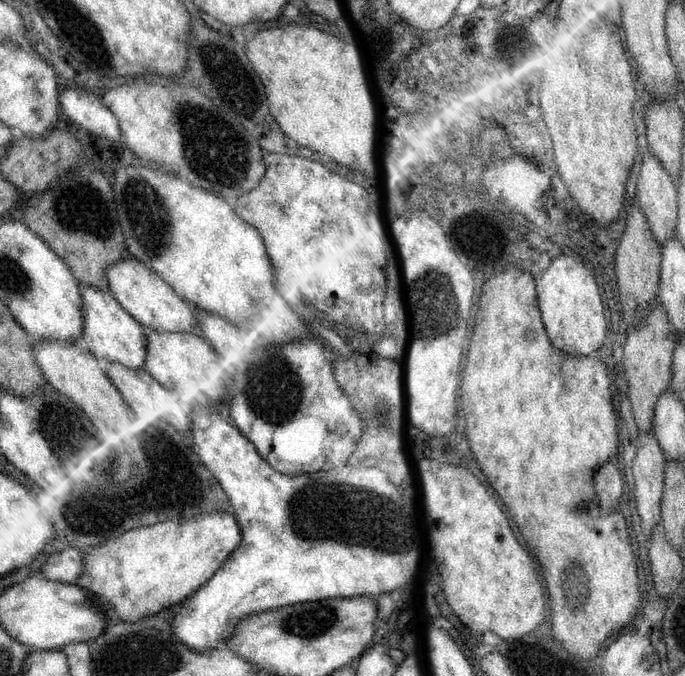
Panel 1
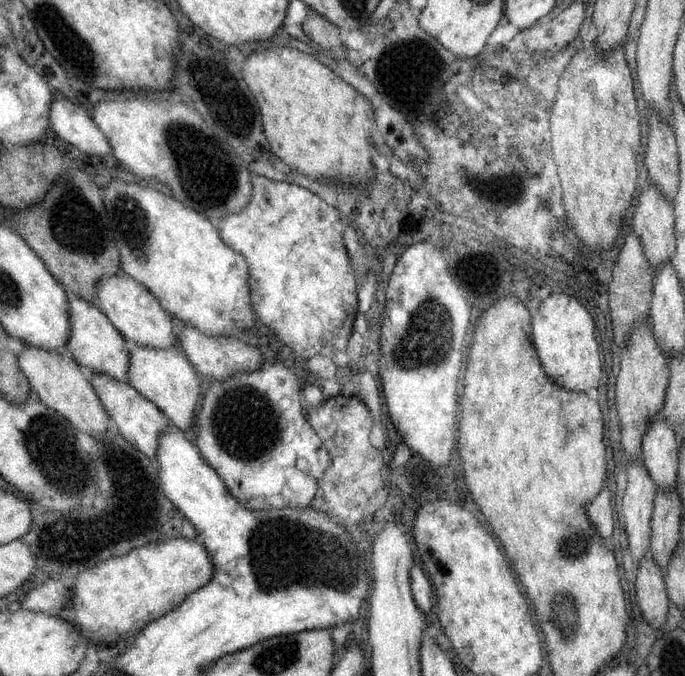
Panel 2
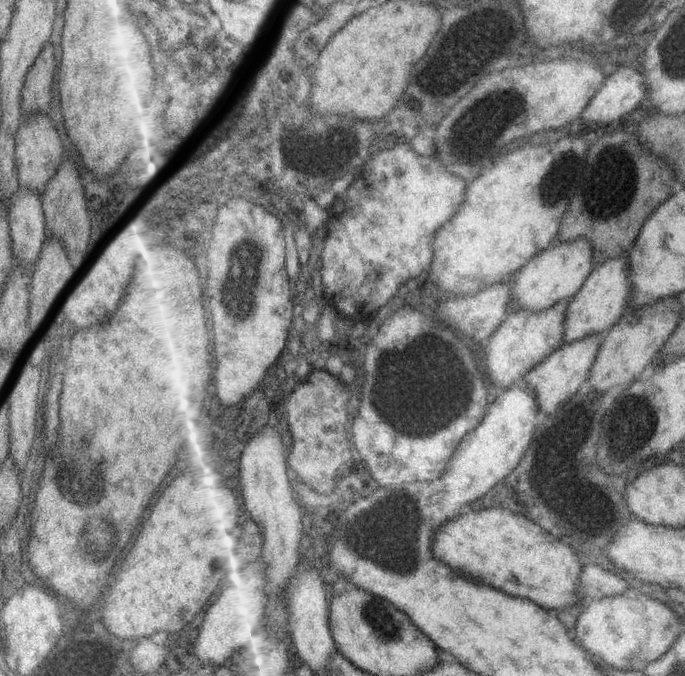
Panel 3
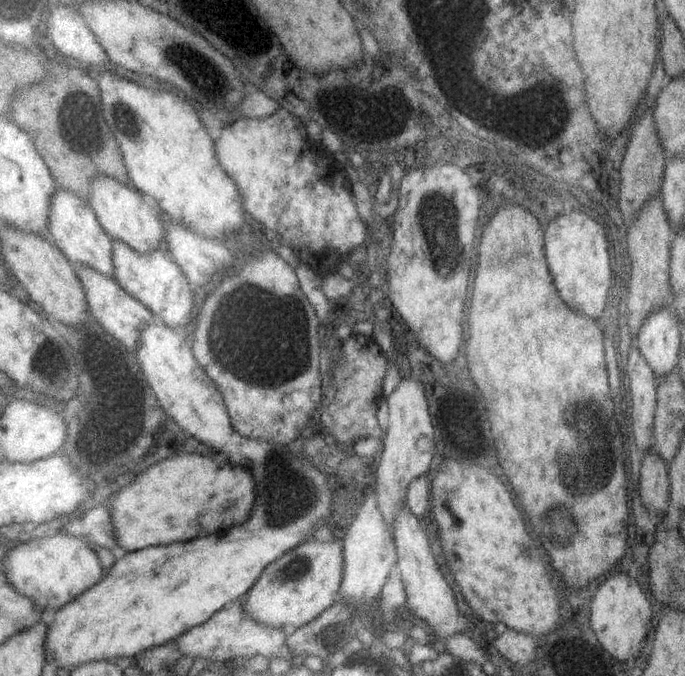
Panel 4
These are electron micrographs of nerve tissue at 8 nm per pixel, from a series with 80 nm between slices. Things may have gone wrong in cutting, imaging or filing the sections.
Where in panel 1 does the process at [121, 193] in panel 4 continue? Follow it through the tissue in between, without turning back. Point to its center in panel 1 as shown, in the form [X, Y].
[142, 290]

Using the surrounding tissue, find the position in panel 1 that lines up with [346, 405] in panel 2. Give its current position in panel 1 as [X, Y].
[378, 365]

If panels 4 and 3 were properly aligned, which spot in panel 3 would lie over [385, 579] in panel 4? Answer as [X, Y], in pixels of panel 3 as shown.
[284, 618]

